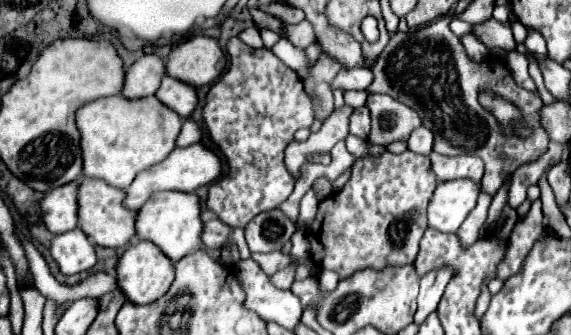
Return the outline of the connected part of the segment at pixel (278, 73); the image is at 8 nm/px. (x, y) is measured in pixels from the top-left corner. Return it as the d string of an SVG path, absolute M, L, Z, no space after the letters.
M230 38L226 44L226 54L230 58L228 70L222 74L222 78L206 92L206 102L202 108L202 120L208 128L210 140L220 148L220 152L226 158L226 174L216 180L208 188L206 206L230 228L244 228L254 216L260 212L278 208L294 190L294 178L284 166L284 148L294 138L294 132L298 128L310 128L314 122L312 104L308 94L304 92L300 76L282 64L272 52L266 48L254 50L246 46L238 38Z

